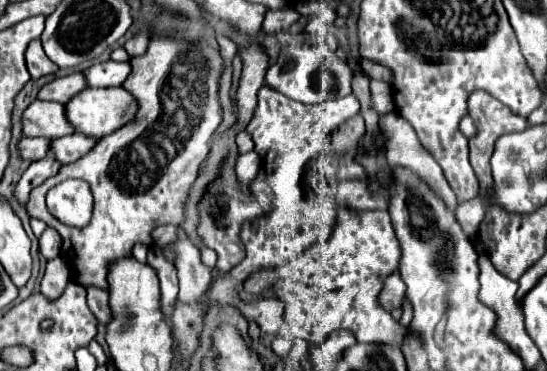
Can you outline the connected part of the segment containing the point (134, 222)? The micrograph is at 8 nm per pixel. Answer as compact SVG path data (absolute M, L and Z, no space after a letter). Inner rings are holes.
M153 39L147 53L131 61L131 73L123 85L137 99L133 121L97 139L97 145L85 157L63 165L55 177L49 177L29 195L27 213L59 231L63 239L61 257L71 265L77 283L107 289L105 273L111 261L131 255L131 247L137 241L151 245L151 231L157 225L183 223L183 201L197 177L201 161L209 153L209 139L221 123L217 89L223 59L219 49L207 41L199 45ZM71 177L87 181L95 197L93 217L85 227L61 225L45 203L47 191Z

